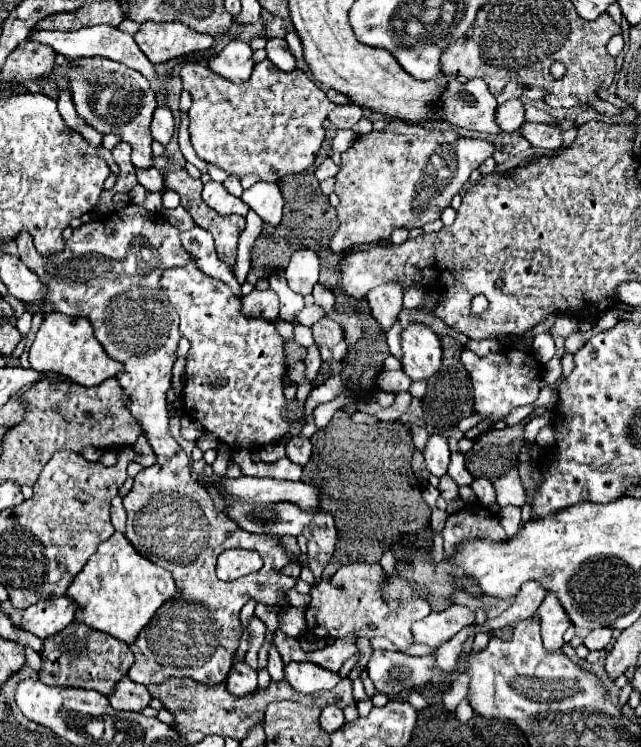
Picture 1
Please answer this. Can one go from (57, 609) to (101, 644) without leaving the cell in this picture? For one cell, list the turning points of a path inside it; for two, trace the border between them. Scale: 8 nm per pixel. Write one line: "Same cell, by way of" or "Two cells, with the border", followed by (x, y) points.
Two cells, with the border (43, 640), (46, 640), (50, 635), (59, 634), (60, 631), (63, 631), (75, 620)

